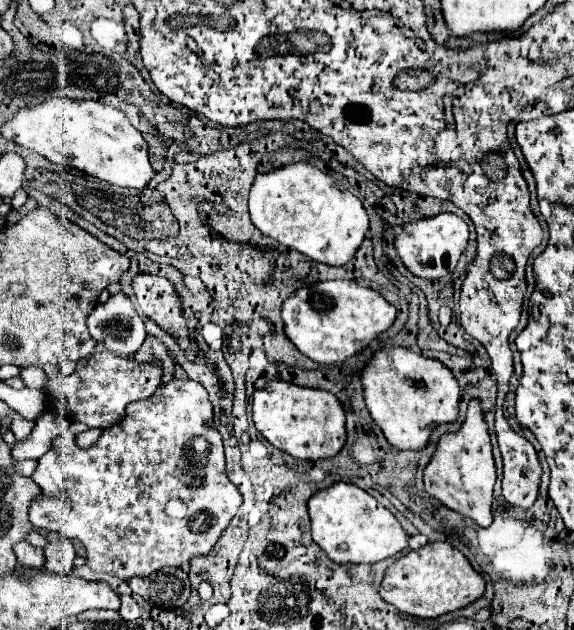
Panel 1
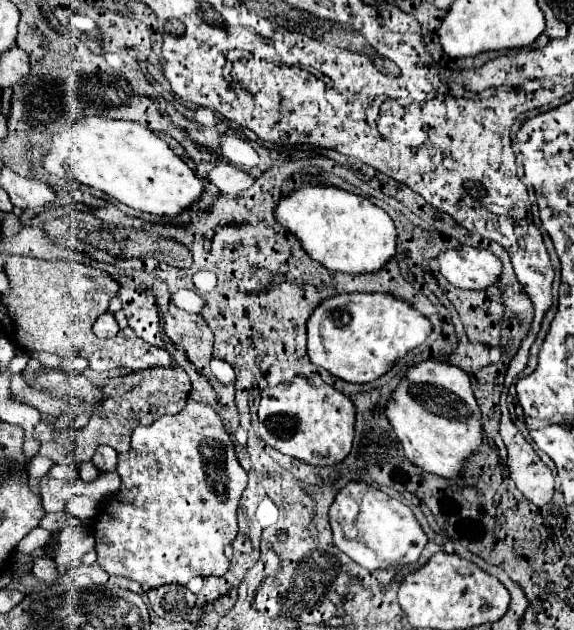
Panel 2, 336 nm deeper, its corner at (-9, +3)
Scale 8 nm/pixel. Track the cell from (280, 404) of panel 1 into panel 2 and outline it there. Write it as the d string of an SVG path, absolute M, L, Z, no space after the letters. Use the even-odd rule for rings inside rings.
M294 377L288 383L266 387L258 405L260 437L274 449L318 467L342 463L354 439L356 409L350 397L314 377Z

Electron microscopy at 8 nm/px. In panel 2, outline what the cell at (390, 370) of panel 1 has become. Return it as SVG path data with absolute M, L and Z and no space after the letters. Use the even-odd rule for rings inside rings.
M430 359L414 365L392 393L386 415L406 457L428 473L458 479L464 461L480 451L482 413L474 399L470 377L450 363Z

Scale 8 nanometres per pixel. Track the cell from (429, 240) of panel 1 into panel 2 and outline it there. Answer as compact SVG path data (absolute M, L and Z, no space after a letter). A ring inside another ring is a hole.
M476 247L448 249L438 255L440 273L460 289L482 291L490 285L496 285L502 275L502 261L486 251Z

